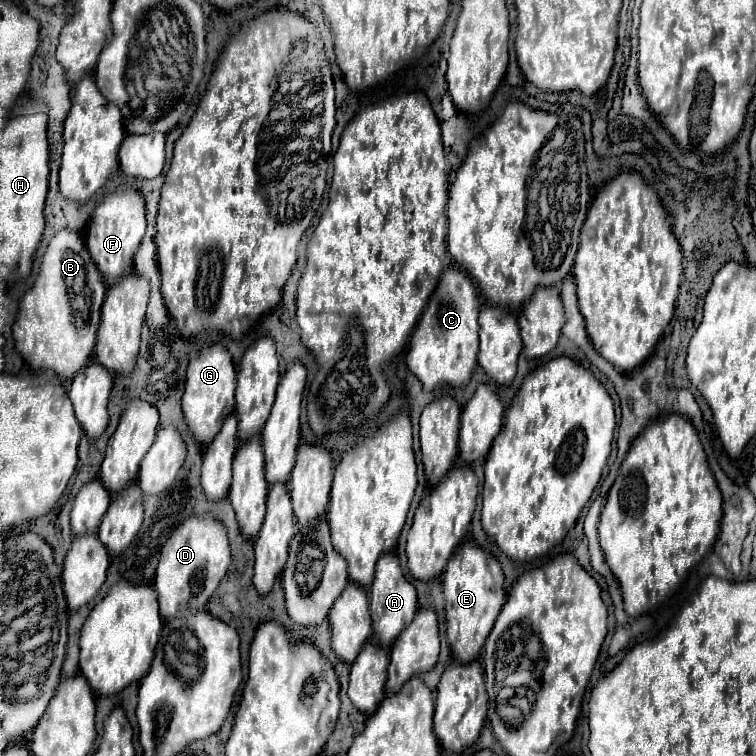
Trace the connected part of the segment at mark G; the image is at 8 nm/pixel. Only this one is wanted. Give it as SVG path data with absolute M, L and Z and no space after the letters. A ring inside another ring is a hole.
M220 343L200 351L198 357L190 361L186 391L182 397L182 413L190 433L202 447L206 447L216 437L224 419L230 417L230 413L234 411L234 389L236 389L236 369L232 365L230 353Z

